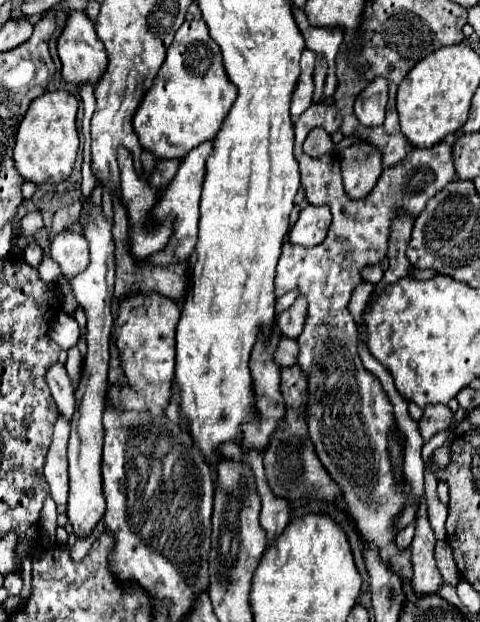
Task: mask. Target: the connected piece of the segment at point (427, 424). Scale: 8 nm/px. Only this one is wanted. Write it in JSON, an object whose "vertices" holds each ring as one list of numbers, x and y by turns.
{"vertices":[[427,406,423,410,423,418,419,420,419,430,425,440,435,436,437,432,445,430,453,420,453,412,449,406]]}

